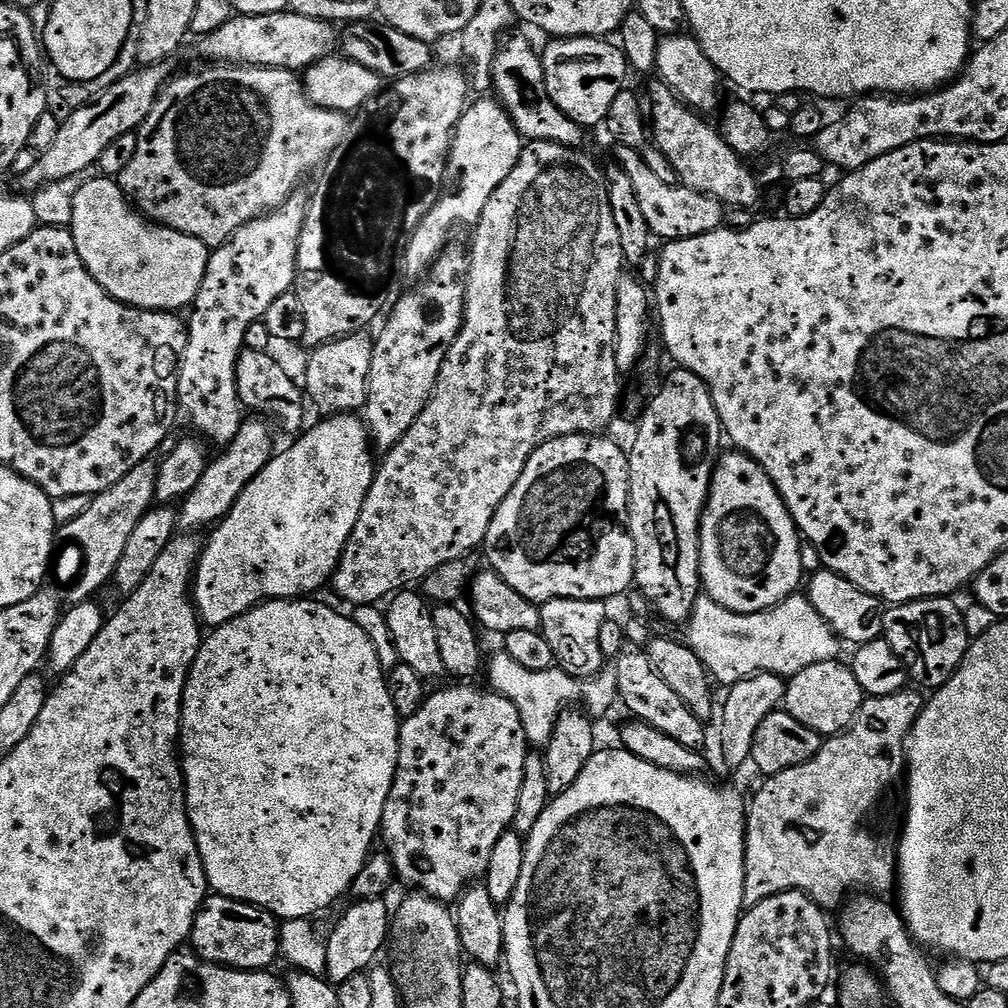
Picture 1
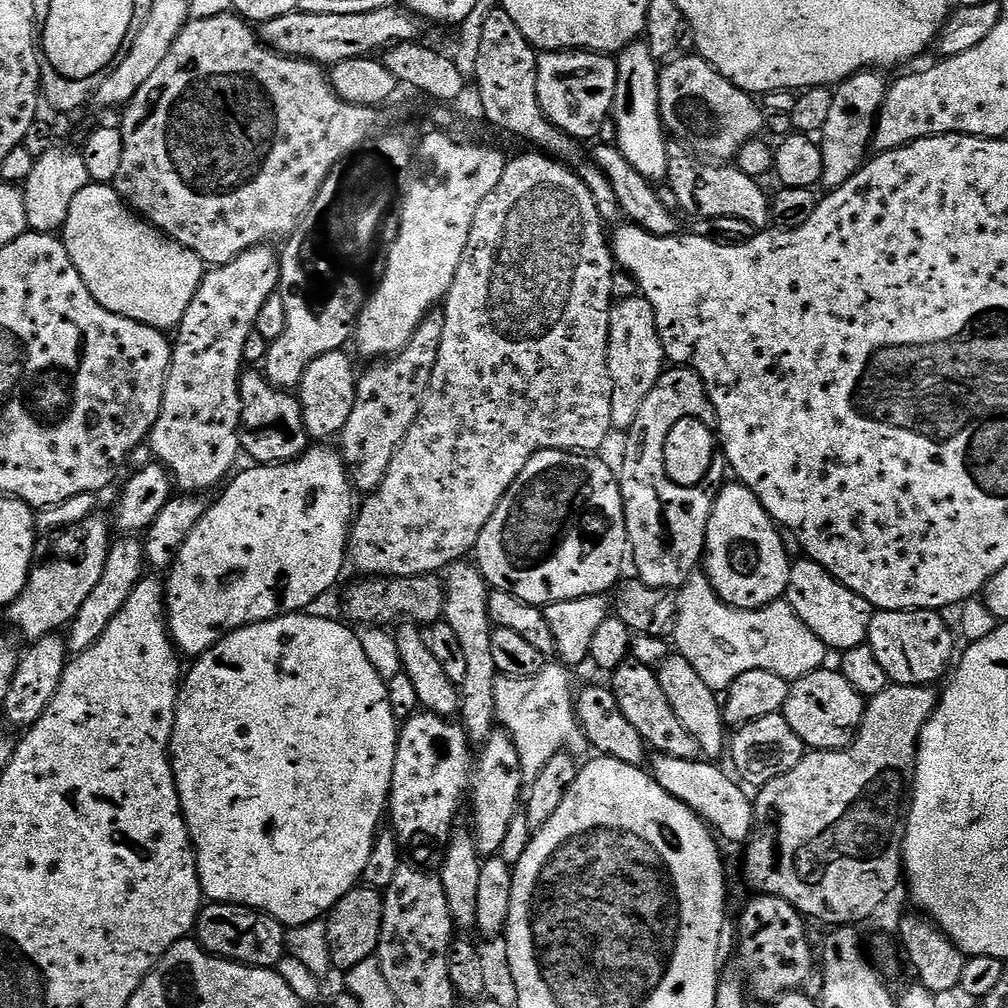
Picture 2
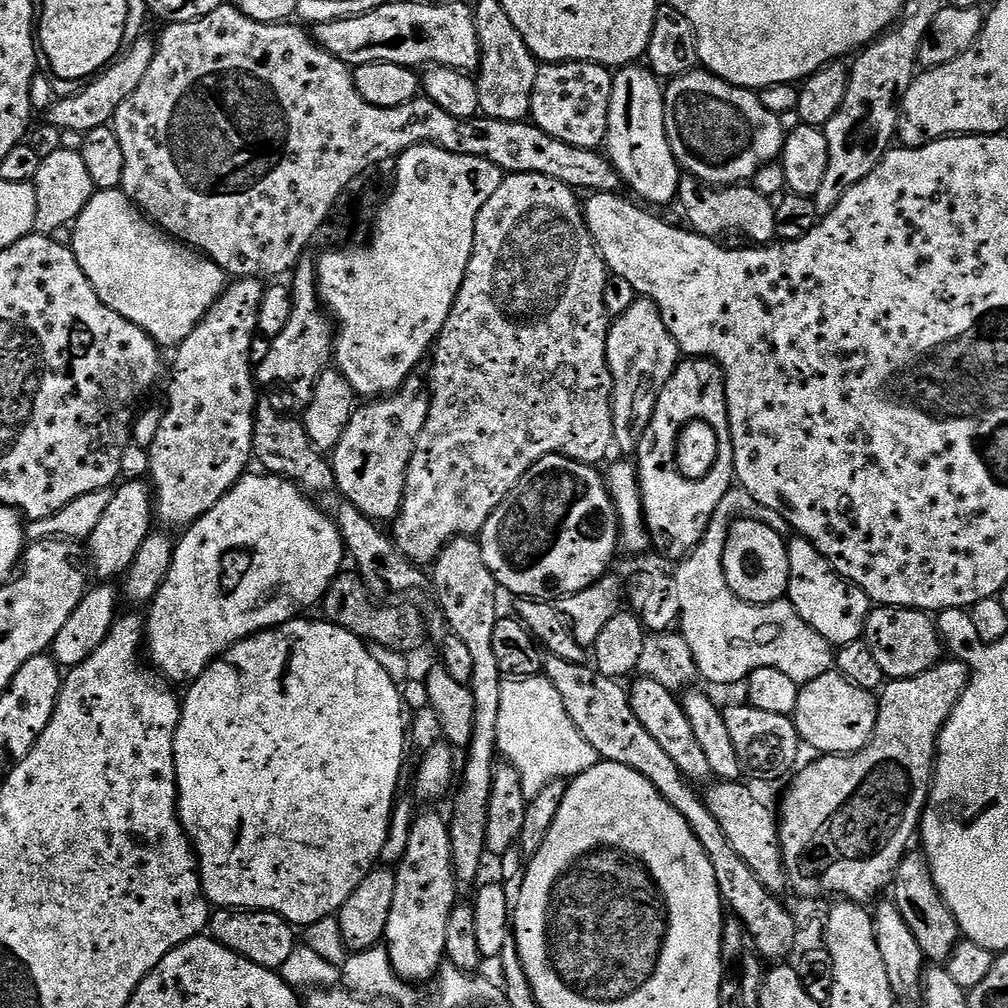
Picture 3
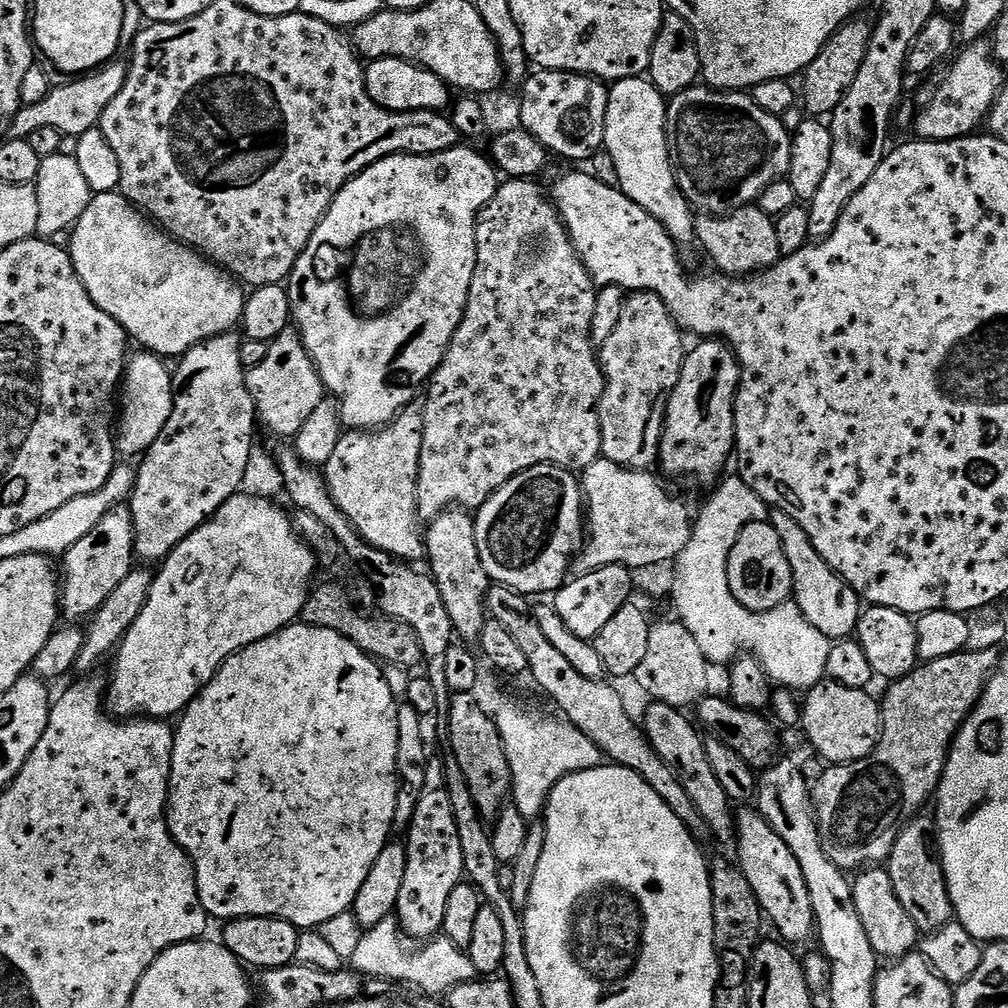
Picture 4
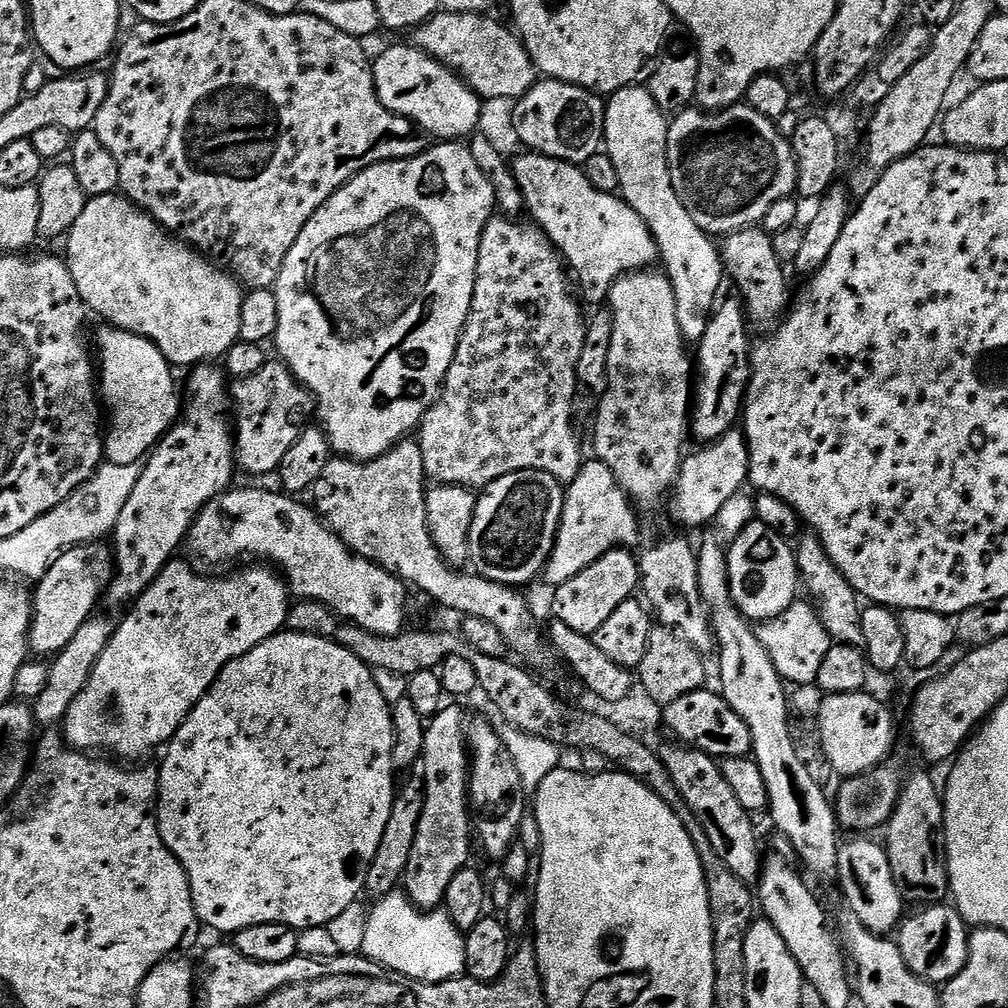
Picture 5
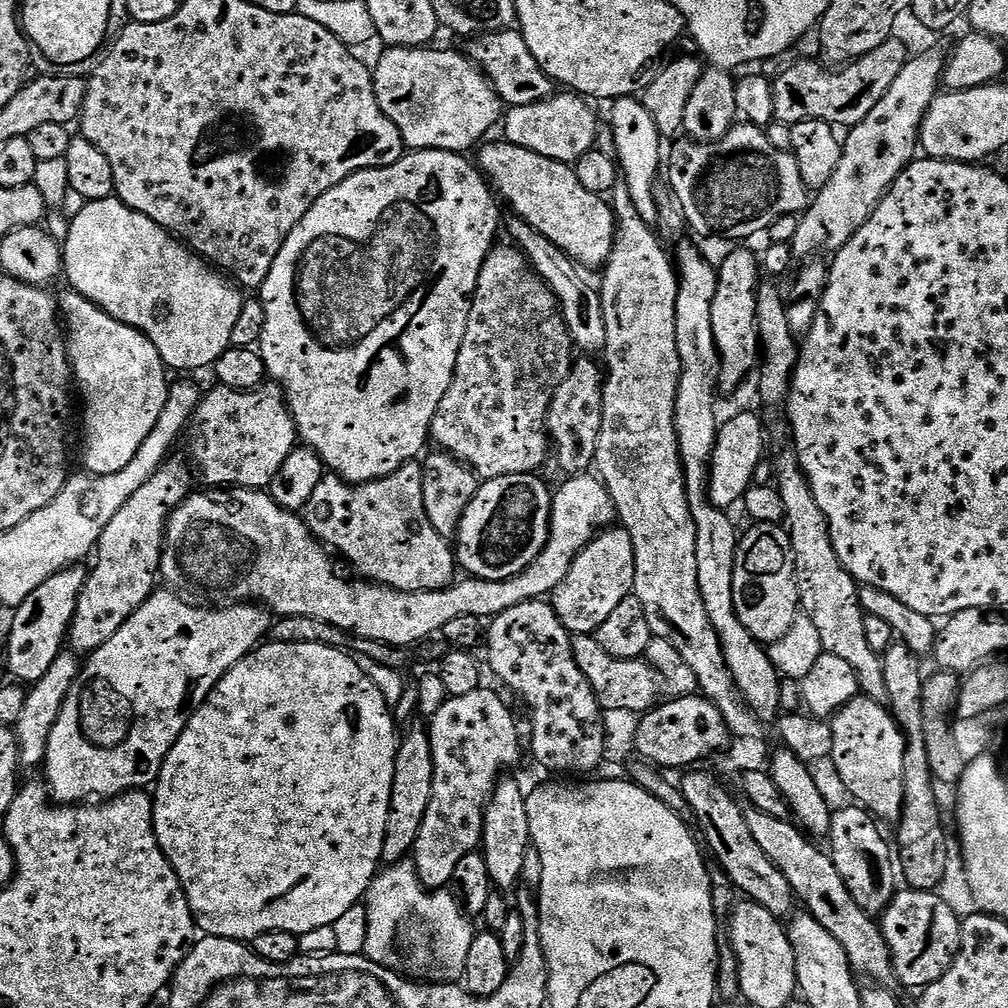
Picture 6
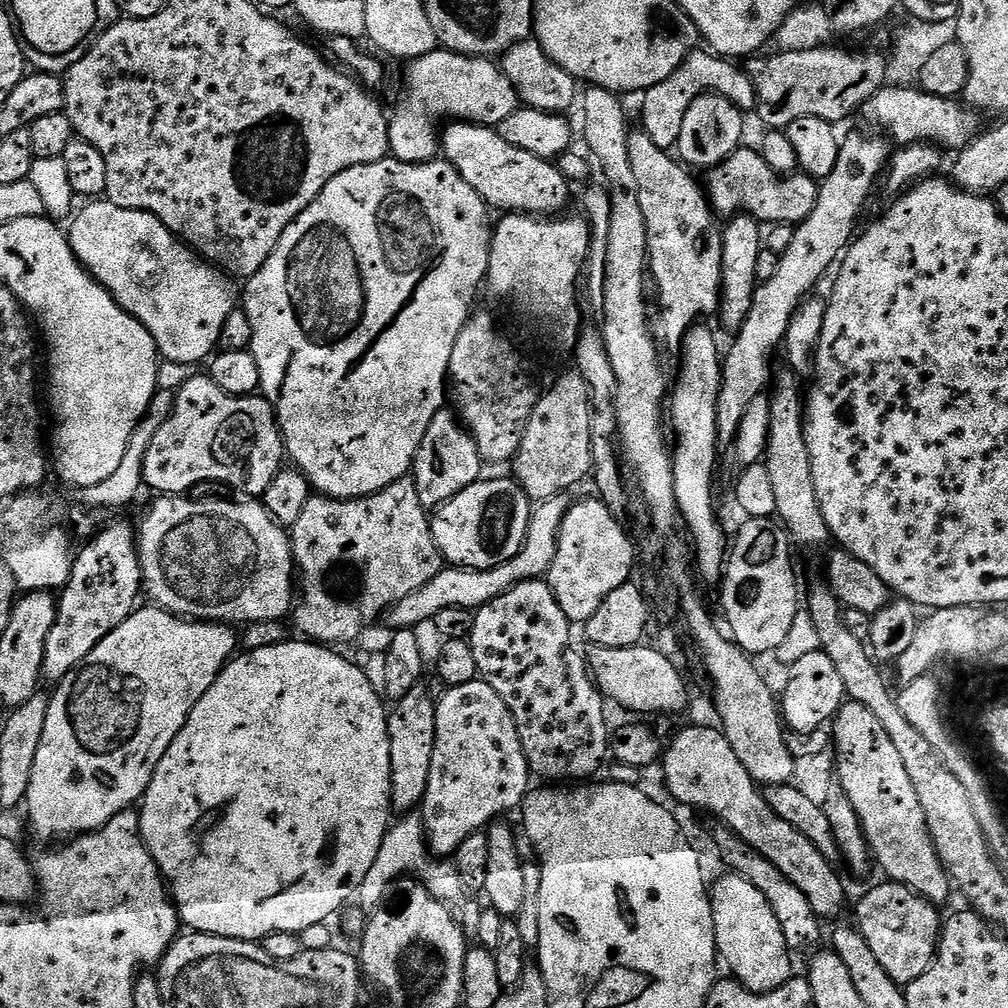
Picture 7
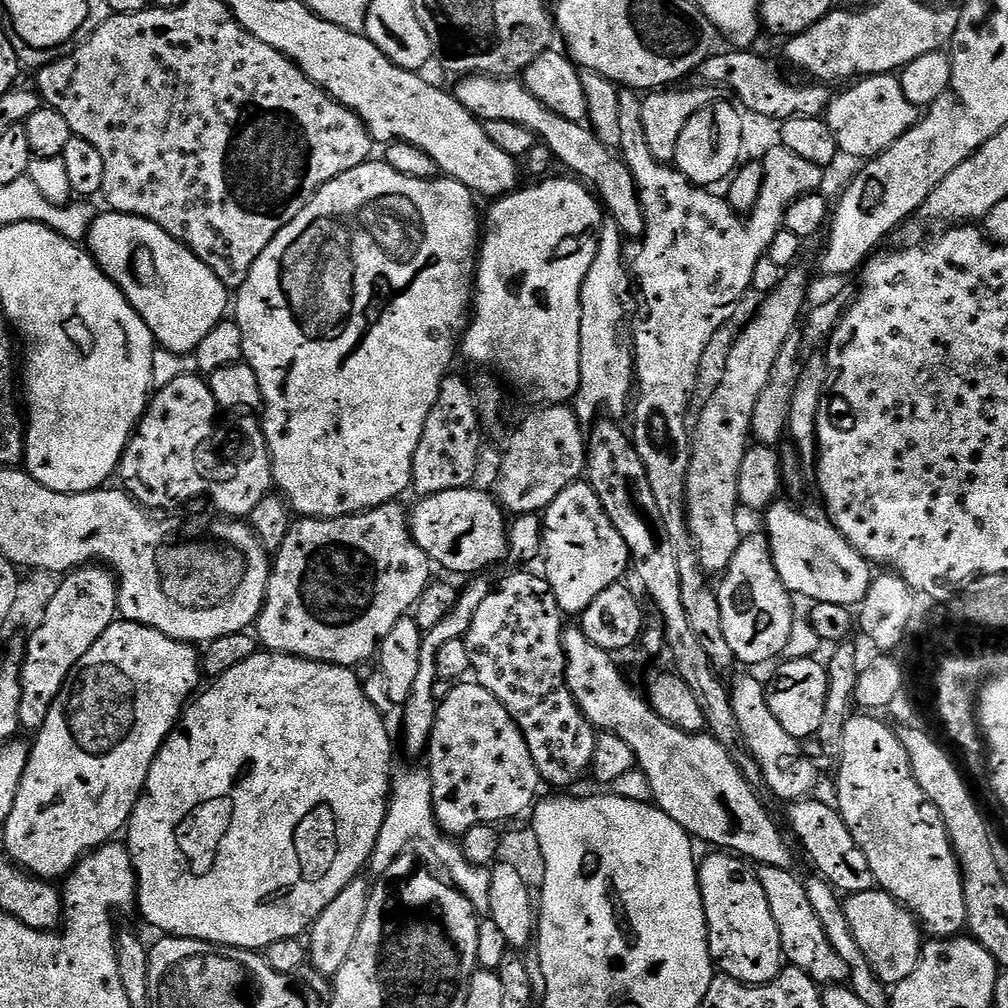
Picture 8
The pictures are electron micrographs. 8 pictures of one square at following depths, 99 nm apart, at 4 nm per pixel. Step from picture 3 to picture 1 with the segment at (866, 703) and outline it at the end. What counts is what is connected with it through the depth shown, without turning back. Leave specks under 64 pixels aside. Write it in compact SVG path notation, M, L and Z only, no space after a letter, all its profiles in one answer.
M839 659L818 662L814 666L806 666L806 670L787 681L783 711L789 712L802 726L810 726L814 731L831 738L852 725L852 719L864 705L866 694L862 686L858 686L858 678L854 678L851 667L847 663L840 664Z

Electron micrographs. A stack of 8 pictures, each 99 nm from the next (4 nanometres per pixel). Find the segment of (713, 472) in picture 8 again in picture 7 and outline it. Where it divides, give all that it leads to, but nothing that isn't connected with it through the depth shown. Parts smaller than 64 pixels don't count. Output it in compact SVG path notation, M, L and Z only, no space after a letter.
M852 132L848 137L843 137L838 166L830 170L826 179L819 181L818 202L814 202L812 213L802 223L795 225L796 233L789 248L780 253L774 278L757 283L750 314L746 314L746 322L742 322L739 332L735 333L733 340L736 341L733 342L732 349L729 352L727 349L722 360L724 373L716 407L721 441L735 441L742 414L746 414L750 402L761 396L773 379L772 355L784 343L784 335L790 326L790 318L794 318L794 310L798 310L800 303L815 289L812 287L827 274L828 267L832 263L833 267L843 257L848 245L857 235L856 223L868 204L868 195L871 194L876 179L885 175L894 155L893 145L883 135L875 135L859 136Z

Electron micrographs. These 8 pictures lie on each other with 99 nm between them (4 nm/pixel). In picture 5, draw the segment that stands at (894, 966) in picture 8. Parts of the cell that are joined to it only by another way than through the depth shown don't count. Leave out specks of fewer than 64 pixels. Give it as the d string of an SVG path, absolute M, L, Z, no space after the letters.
M935 903L921 907L921 912L905 915L894 939L906 966L918 978L933 986L943 986L953 980L968 961L969 925L965 924L960 911L951 903Z

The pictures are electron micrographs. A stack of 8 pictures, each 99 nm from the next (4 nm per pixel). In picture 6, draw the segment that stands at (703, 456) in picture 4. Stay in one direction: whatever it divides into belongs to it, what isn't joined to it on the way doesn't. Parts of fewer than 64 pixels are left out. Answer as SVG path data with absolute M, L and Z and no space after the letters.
M736 248L724 261L719 261L718 290L710 306L710 319L714 325L714 342L720 355L719 391L736 392L748 371L757 367L762 356L758 330L758 293L762 283L762 264L748 248Z

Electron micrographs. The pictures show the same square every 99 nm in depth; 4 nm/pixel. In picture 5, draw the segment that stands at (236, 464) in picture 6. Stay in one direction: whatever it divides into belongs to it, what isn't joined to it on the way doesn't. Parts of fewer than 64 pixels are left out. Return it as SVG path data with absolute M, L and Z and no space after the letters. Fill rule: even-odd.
M269 359L250 378L236 380L230 388L230 400L234 405L234 439L236 462L252 476L275 473L280 467L286 450L298 442L304 428L309 427L314 416L311 392L297 380L287 364L279 359ZM236 412L236 416L235 416Z

